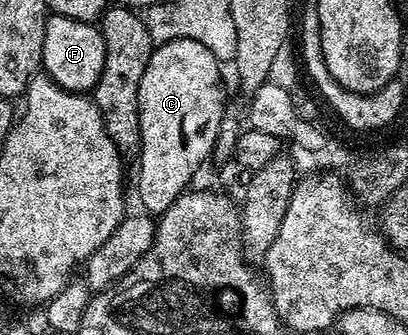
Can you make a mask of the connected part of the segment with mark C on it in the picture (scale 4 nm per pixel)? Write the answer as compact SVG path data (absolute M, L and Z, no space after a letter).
M178 38L158 43L145 64L139 89L139 202L148 215L164 214L188 189L191 177L212 157L225 97L219 87L219 59L197 44Z

